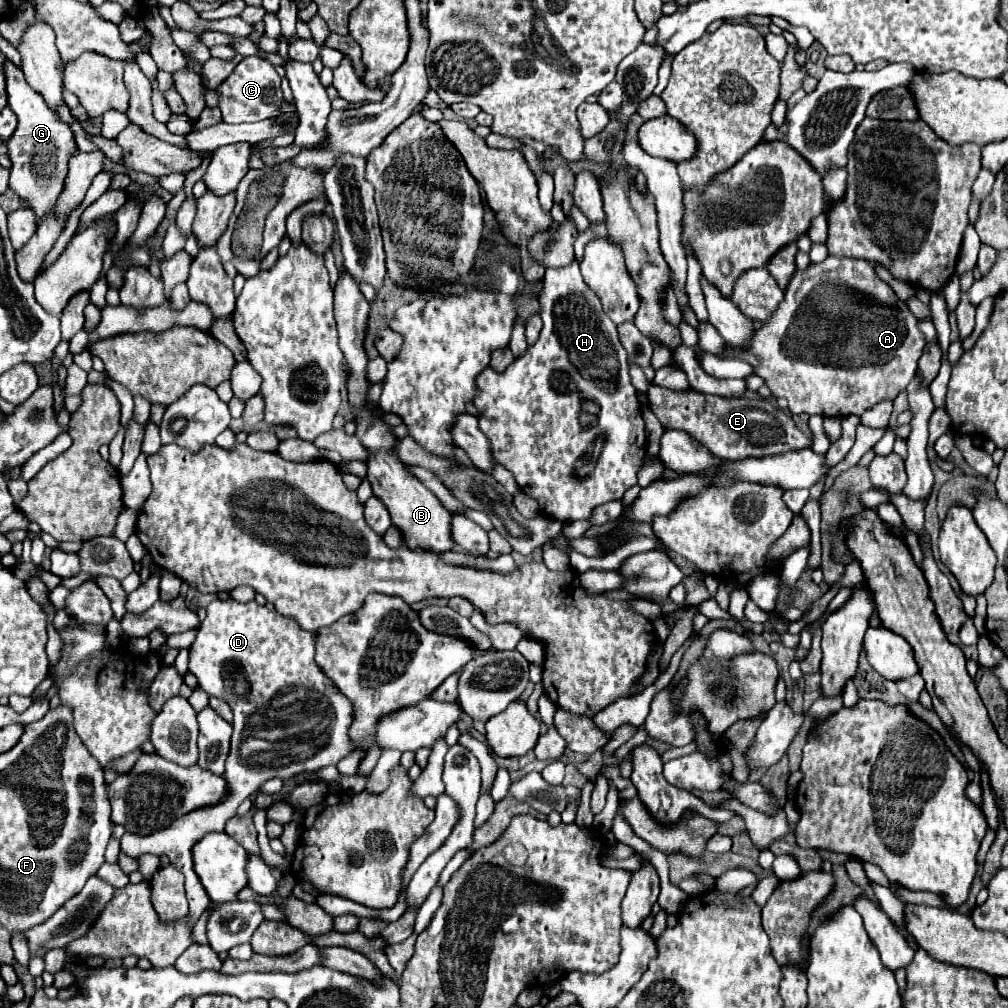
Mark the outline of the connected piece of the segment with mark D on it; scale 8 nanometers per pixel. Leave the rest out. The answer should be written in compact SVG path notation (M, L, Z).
M217 598L207 606L207 616L191 646L189 670L209 696L225 700L235 714L231 750L223 772L229 794L219 804L203 806L181 816L157 834L139 836L125 832L121 836L123 854L133 858L143 852L167 854L171 864L185 874L189 926L195 926L211 902L197 874L193 874L189 854L193 842L209 830L221 832L227 820L237 814L239 804L255 794L265 780L287 780L299 772L315 772L331 764L337 766L339 760L357 750L349 736L355 706L339 692L321 666L317 666L315 646L317 632L299 628L291 618L259 606L255 600L241 604L233 598Z

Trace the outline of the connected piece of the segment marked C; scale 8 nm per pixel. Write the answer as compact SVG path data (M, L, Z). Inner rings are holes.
M243 58L237 68L229 74L229 78L217 88L221 102L219 108L223 112L223 122L227 124L241 124L241 122L259 122L259 120L267 120L271 116L277 116L279 104L283 100L283 92L281 92L281 76L275 72L275 68L257 58Z

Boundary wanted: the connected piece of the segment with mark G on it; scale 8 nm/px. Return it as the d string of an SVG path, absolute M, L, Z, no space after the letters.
M5 60L3 64L5 68L5 78L7 78L7 94L9 94L9 106L11 110L17 114L19 118L19 126L15 130L15 134L9 138L7 148L9 148L9 160L13 162L11 166L11 178L9 178L9 188L19 196L19 198L29 198L29 208L33 208L33 212L37 214L37 220L43 218L47 212L53 210L57 196L61 192L65 174L67 174L67 162L69 162L69 154L77 148L75 140L73 140L73 132L71 128L61 122L43 102L43 98L31 90L23 78L23 72L19 66L15 66L11 60Z

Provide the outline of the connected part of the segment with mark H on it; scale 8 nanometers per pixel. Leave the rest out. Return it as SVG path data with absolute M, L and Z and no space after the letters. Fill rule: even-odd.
M577 258L563 268L547 268L545 276L543 276L543 290L539 294L539 306L541 306L541 320L543 320L543 330L539 340L527 348L527 352L519 358L515 358L503 372L493 370L491 366L485 368L477 380L475 380L475 398L473 404L477 408L477 420L479 420L479 428L481 432L487 436L489 444L491 444L491 454L495 458L495 462L503 464L517 480L521 492L525 492L527 496L535 498L539 502L541 512L545 512L551 518L557 518L561 522L571 522L571 520L587 520L591 510L595 506L601 506L609 500L617 500L625 494L627 488L637 484L637 472L643 464L643 456L647 450L647 434L645 434L645 422L641 418L641 406L637 400L637 390L631 384L629 378L629 362L627 362L627 352L623 348L623 344L619 342L619 334L617 334L617 326L613 324L613 320L605 314L601 300L597 298L597 294L593 294L593 290L589 290L589 286L585 284L581 270L579 270L579 262Z

